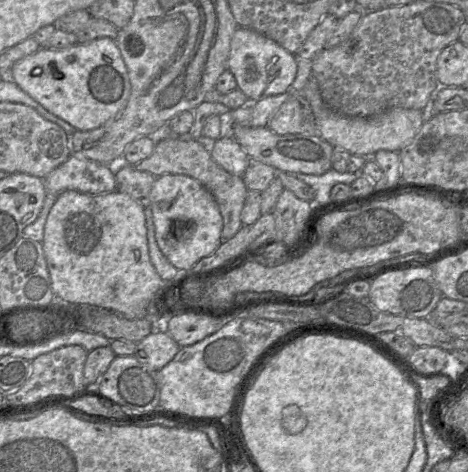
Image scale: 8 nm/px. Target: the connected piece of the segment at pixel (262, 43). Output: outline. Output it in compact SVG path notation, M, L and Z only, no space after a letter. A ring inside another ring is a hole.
M238 27L231 41L228 70L236 79L237 89L251 102L258 102L289 90L297 74L297 57L267 36Z

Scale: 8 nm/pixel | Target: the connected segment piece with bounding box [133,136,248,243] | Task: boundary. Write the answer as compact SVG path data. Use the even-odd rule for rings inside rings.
M170 136L156 142L153 153L133 165L137 170L149 172L155 177L165 174L189 176L202 184L216 200L223 219L221 243L231 239L242 227L241 211L244 207L248 189L243 178L233 175L220 167L211 157L210 145L190 137Z

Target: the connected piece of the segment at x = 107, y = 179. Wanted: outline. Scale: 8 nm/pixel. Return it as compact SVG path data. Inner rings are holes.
M72 154L63 164L54 169L44 179L46 195L58 196L64 191L75 190L86 194L107 194L116 190L113 166L100 164Z

